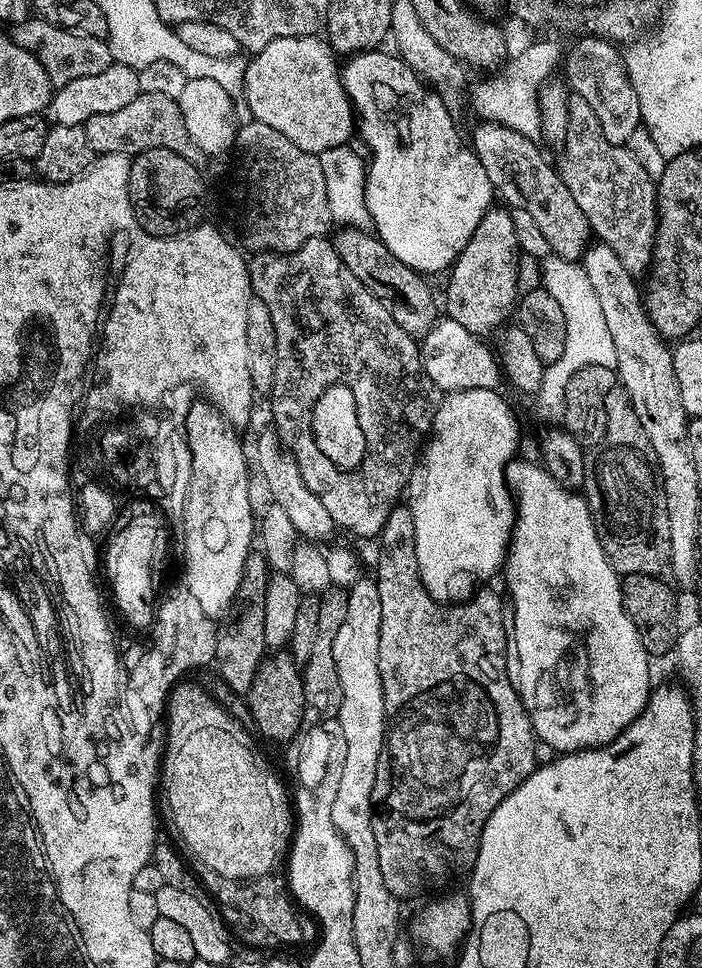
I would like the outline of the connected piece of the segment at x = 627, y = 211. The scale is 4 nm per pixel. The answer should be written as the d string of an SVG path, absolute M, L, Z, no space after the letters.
M573 95L569 99L568 113L570 123L560 150L560 164L558 160L563 184L586 214L593 235L614 250L632 276L643 277L642 274L651 267L656 244L655 177L642 168L626 146L607 141L598 116L582 97Z

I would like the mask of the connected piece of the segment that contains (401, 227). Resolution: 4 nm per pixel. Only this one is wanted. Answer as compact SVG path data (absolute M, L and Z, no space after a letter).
M384 51L353 55L342 68L344 89L352 100L358 121L358 136L372 151L372 160L370 156L364 178L368 219L374 225L375 235L379 236L390 254L398 258L398 262L421 274L443 273L451 269L466 242L470 242L474 230L478 230L478 222L482 222L488 209L493 207L494 189L482 162L478 162L465 137L464 140L460 137L452 121L453 109L448 108L443 98L421 80L399 55Z

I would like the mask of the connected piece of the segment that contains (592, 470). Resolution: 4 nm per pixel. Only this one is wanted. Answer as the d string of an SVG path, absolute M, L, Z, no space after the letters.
M617 382L606 394L606 434L600 439L596 452L591 453L584 470L583 495L588 502L588 509L596 520L596 529L600 535L602 546L608 555L612 568L621 577L630 574L650 574L655 576L669 567L670 554L670 514L666 514L666 498L664 485L660 483L660 473L656 463L656 455L652 449L646 430L642 430L642 422L638 422L638 414L634 414L634 402L624 385Z

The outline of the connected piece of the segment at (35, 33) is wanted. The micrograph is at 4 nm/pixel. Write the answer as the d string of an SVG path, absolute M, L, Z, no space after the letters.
M29 18L21 24L11 25L10 38L18 46L22 46L22 50L34 54L34 58L38 58L38 62L42 62L46 74L56 86L74 82L74 78L102 74L102 70L106 70L114 63L108 49L107 39L99 40L82 34L74 34L70 30L62 30L42 18L36 18L36 20Z

